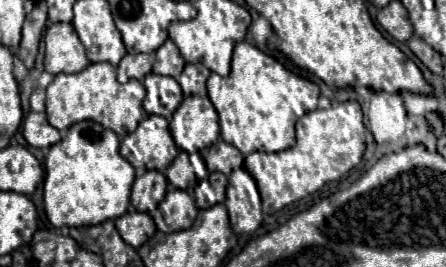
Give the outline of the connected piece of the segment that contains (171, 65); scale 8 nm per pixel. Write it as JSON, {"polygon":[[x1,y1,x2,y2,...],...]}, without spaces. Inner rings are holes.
{"polygon":[[166,40,166,42,156,50,156,64,154,64,152,72,154,72,154,74,162,74,162,76,178,78,182,70,184,70,184,58,180,56,176,44,174,44,172,40]]}

